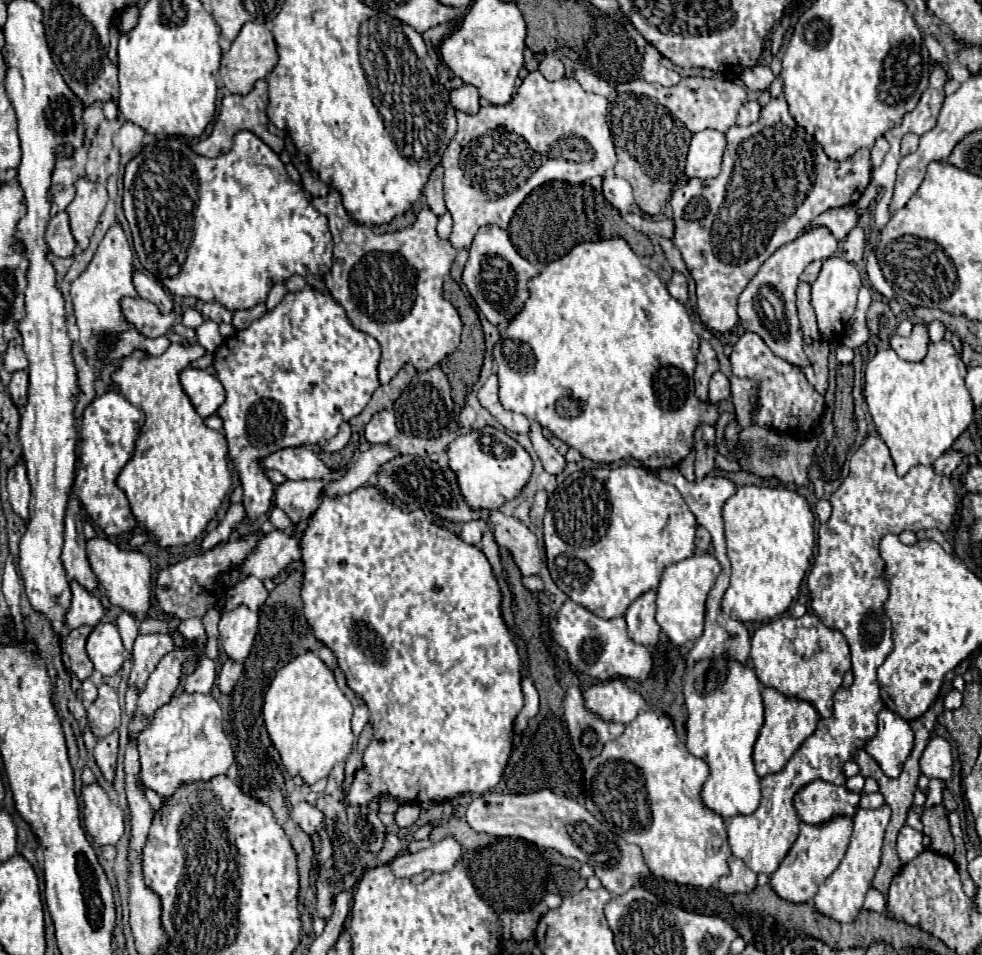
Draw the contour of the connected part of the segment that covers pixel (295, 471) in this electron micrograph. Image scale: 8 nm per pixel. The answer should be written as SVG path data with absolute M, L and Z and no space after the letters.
M307 446L277 450L277 452L261 458L261 466L281 472L289 480L313 480L313 478L337 480L343 472L343 470L339 470L339 472L329 470L319 460L319 456Z

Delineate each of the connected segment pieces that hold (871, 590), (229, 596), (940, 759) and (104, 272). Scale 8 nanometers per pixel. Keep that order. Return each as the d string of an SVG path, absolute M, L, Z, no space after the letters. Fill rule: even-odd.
M867 436L863 446L851 456L849 476L831 494L829 502L833 512L829 522L817 532L817 558L809 572L811 608L827 628L839 630L845 636L855 680L849 688L835 692L833 716L819 720L817 730L797 748L785 770L761 778L763 798L759 808L749 816L737 814L727 820L733 856L757 874L773 874L799 836L801 818L793 806L793 796L817 778L843 786L847 780L843 764L877 734L877 714L883 708L877 668L893 650L891 620L883 608L889 590L883 580L885 564L879 556L881 538L885 534L901 534L903 530L937 528L945 532L955 514L957 494L951 478L937 476L931 466L915 466L899 478L885 442L879 436Z
M247 576L233 588L229 588L223 600L223 610L235 608L237 604L247 604L253 612L257 612L265 600L267 600L267 588L263 586L263 582L255 576Z
M933 736L923 750L919 764L921 764L921 772L927 778L937 778L943 782L951 780L951 774L953 774L951 744L941 736Z
M115 222L107 234L103 236L93 260L89 262L87 270L71 284L71 300L73 300L73 310L75 310L75 318L77 318L77 326L81 332L79 344L85 350L87 358L93 358L97 354L99 348L105 350L107 358L121 358L121 356L129 356L135 350L145 350L147 356L159 356L161 352L167 350L167 346L171 344L167 336L163 338L155 338L149 340L145 336L141 336L135 328L131 328L129 324L125 324L123 316L121 316L121 298L123 296L137 296L137 290L133 286L133 252L131 246L127 242L127 236L121 228L119 222ZM101 332L113 332L119 336L119 342L115 346L115 350L107 350L107 346L101 342L99 334Z

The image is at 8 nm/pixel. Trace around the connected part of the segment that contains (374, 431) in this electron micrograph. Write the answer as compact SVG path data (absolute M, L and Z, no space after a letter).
M391 410L377 412L365 426L365 440L369 444L387 444L397 434L395 416Z

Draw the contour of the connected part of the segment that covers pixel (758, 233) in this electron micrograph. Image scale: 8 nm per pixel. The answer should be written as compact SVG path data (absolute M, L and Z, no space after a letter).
M783 96L771 98L771 102L761 110L761 118L747 126L733 126L727 130L727 148L723 154L723 168L717 178L699 180L691 178L685 186L677 188L671 196L675 226L675 246L683 254L683 260L697 282L697 306L703 324L713 332L729 332L739 324L737 298L745 290L747 282L757 274L761 264L783 244L793 242L803 234L809 222L835 206L849 206L861 198L861 192L871 180L869 148L857 150L851 158L835 162L829 158L813 156L809 144L805 142L805 130L797 124L789 124L793 118L787 110Z

